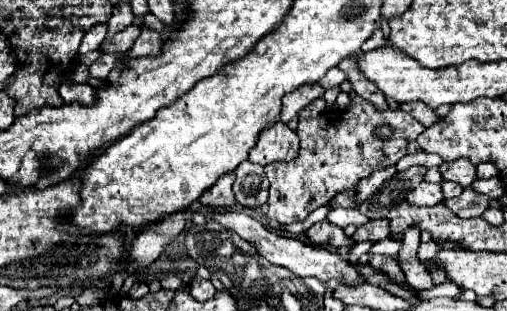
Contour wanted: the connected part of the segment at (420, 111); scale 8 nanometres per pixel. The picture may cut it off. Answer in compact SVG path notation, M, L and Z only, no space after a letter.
M421 101L403 103L401 104L401 109L411 114L426 128L435 124L440 119L434 109L431 109Z

